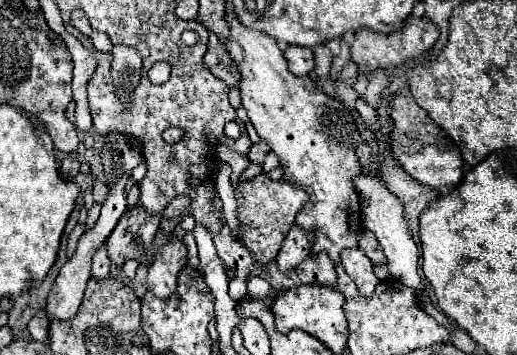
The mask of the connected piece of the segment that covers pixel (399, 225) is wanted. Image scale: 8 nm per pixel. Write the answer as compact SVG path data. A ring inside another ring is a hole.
M374 174L372 176L356 176L354 180L354 186L360 194L368 196L368 206L366 210L362 210L362 220L364 220L364 226L368 230L372 230L380 242L380 246L384 248L384 254L386 254L386 260L388 260L388 272L392 278L398 278L404 286L408 286L418 298L420 298L420 304L424 308L424 300L422 300L422 292L424 292L424 282L422 278L418 276L418 248L408 232L408 222L404 218L404 208L402 208L402 202L384 186L382 180L378 180Z

